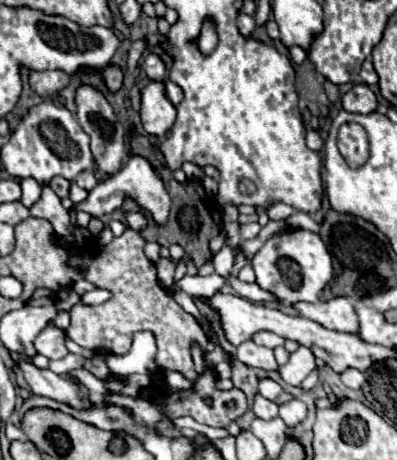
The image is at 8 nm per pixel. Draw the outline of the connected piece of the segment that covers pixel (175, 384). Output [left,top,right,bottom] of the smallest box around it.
[164,371,193,391]

